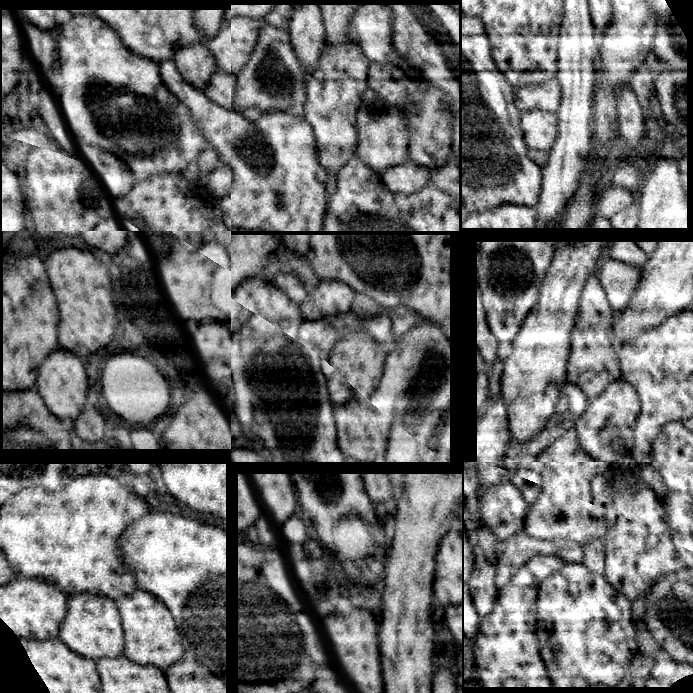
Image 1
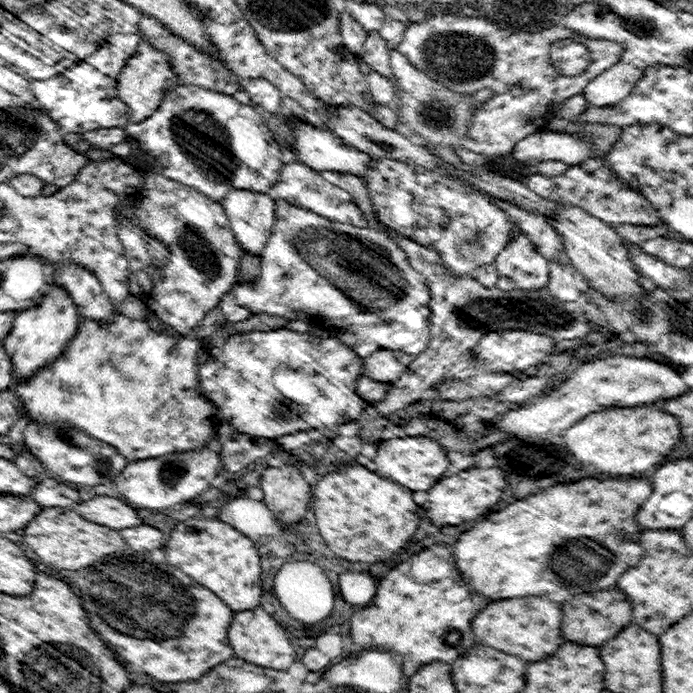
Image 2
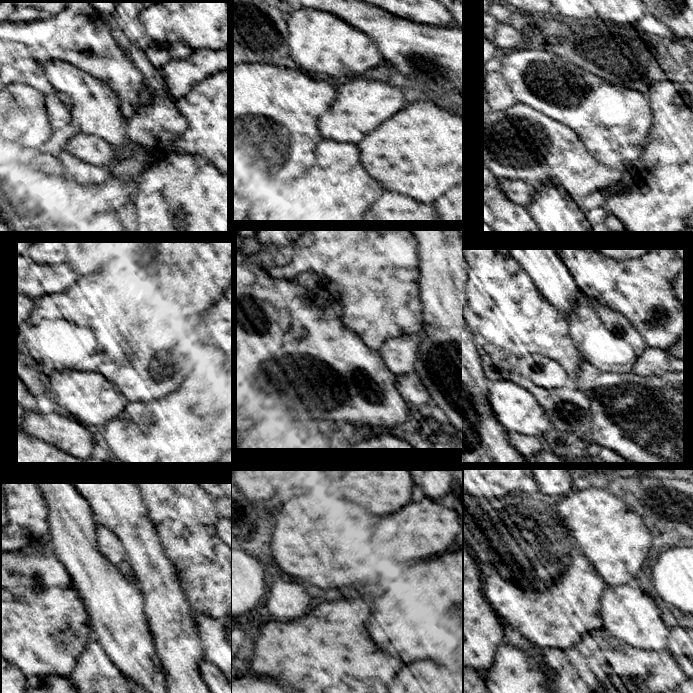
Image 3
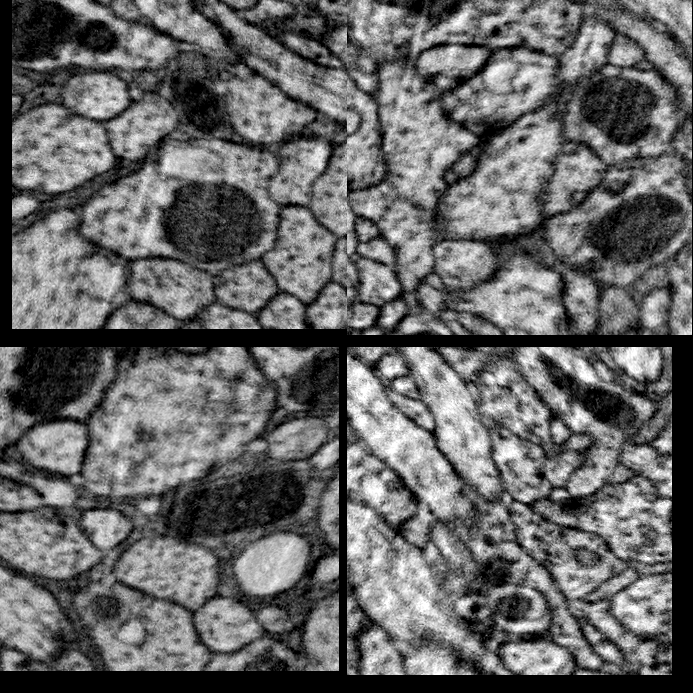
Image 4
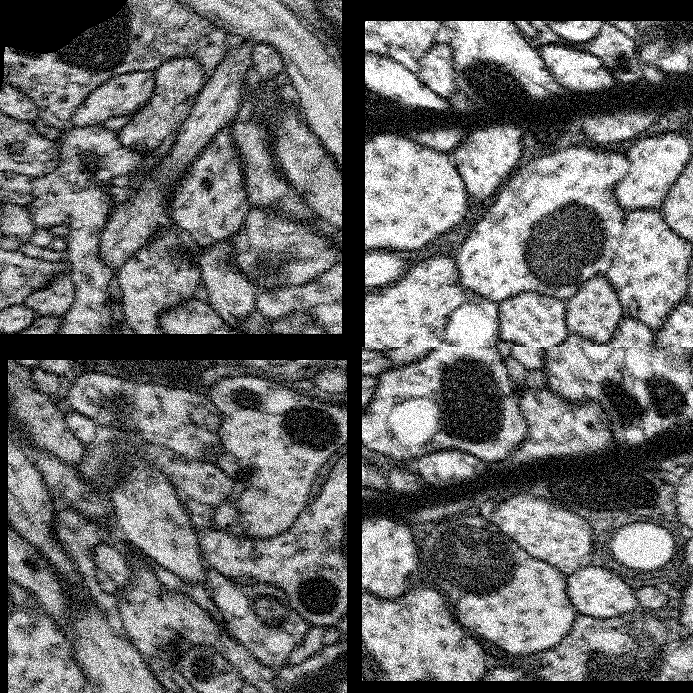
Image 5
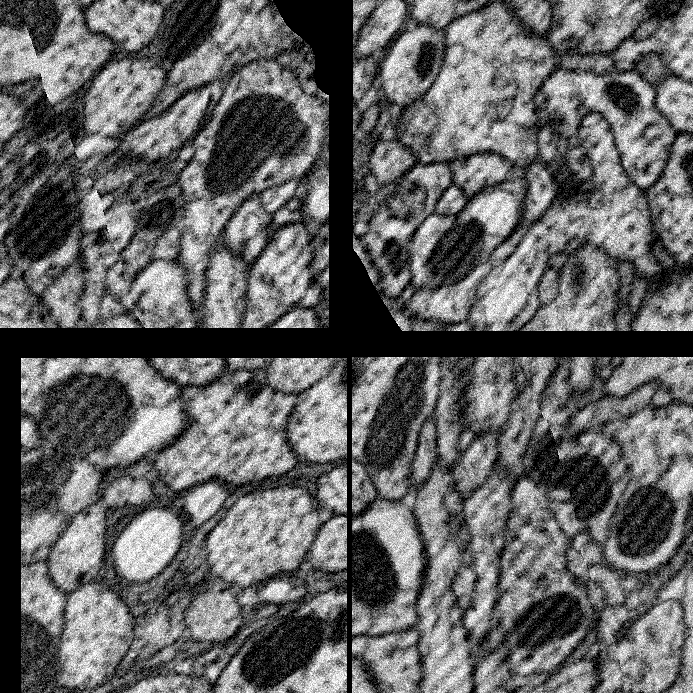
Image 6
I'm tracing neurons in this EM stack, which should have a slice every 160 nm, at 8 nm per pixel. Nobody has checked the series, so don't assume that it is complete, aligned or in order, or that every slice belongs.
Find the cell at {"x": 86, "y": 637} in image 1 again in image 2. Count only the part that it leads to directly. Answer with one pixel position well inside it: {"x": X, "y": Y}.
{"x": 485, "y": 674}

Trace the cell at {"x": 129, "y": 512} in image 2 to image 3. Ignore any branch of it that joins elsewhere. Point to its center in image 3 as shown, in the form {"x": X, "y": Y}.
{"x": 59, "y": 431}

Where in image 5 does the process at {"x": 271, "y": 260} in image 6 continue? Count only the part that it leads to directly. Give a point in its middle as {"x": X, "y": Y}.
{"x": 309, "y": 562}

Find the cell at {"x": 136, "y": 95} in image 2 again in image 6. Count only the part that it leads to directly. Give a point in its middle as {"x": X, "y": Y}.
{"x": 392, "y": 659}

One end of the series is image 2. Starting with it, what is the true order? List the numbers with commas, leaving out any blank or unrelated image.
2, 6, 3, 5, 4, 1

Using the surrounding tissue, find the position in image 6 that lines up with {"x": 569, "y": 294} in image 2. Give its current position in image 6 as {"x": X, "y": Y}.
{"x": 171, "y": 238}

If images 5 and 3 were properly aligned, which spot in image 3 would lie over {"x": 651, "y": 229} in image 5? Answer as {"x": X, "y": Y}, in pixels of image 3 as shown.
{"x": 336, "y": 167}

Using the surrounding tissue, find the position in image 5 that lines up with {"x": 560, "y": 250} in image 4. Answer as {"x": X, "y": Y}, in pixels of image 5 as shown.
{"x": 208, "y": 275}

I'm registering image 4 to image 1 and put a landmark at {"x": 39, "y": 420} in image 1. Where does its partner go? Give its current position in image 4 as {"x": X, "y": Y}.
{"x": 244, "y": 661}

